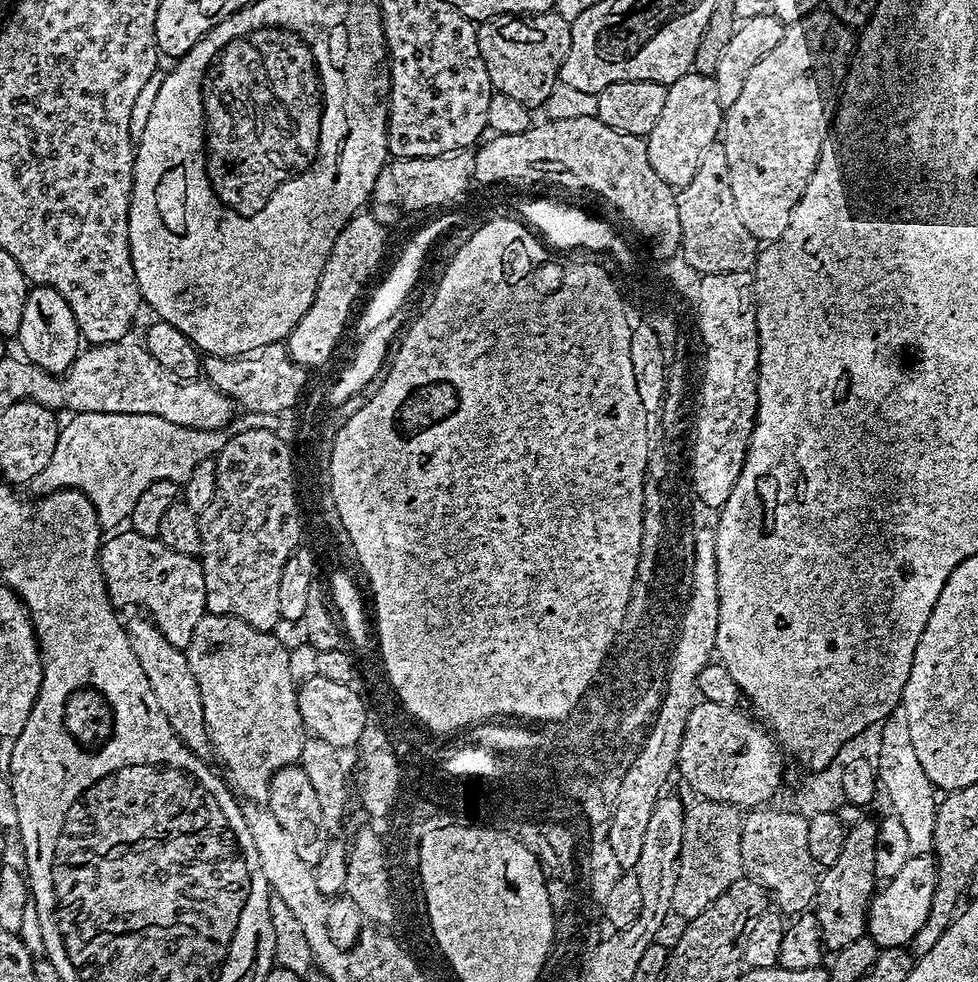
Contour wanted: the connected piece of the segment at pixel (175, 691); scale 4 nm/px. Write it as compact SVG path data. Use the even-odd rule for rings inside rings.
M136 615L140 616L123 621L126 638L130 638L130 650L134 650L134 658L138 658L138 666L142 666L142 674L146 674L150 690L154 690L154 698L158 698L158 706L162 706L162 714L166 714L166 722L170 722L176 737L193 752L203 753L208 744L206 718L202 710L202 696L188 666L185 649L166 642L162 632L147 615Z

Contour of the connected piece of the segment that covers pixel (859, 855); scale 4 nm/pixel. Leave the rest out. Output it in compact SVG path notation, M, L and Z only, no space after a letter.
M860 820L856 825L849 827L844 833L842 842L842 854L834 858L832 864L827 865L819 873L816 882L816 898L814 901L814 911L816 914L832 914L832 924L820 924L820 939L829 953L835 954L848 943L857 941L866 935L868 927L868 905L872 902L872 897L878 887L878 877L874 866L874 842L876 841L877 821Z

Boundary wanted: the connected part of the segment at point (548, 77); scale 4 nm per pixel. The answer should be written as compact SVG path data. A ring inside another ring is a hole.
M555 10L535 14L492 16L476 24L476 42L486 74L495 91L522 102L529 110L539 109L556 85L560 67L570 50L572 25Z

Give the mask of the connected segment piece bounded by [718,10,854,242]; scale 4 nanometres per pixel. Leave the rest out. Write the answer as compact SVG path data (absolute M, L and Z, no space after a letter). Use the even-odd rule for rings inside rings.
M817 10L806 14L806 18L785 27L778 46L774 46L774 50L770 50L770 54L766 54L766 58L762 58L762 62L758 62L758 66L754 66L750 70L750 74L746 74L746 83L743 84L738 98L734 98L734 102L729 108L723 109L718 139L722 150L726 150L726 166L730 166L730 190L734 194L734 206L738 210L738 218L742 218L742 226L746 226L746 230L750 230L750 234L758 242L777 240L782 234L782 230L786 230L786 226L790 226L790 214L794 210L794 206L798 206L798 202L802 198L802 190L806 190L806 182L810 182L810 174L814 174L818 154L822 150L828 130L832 126L838 101L842 95L844 78L848 75L853 55L853 29L849 28L847 24L843 24L833 12L827 10Z

